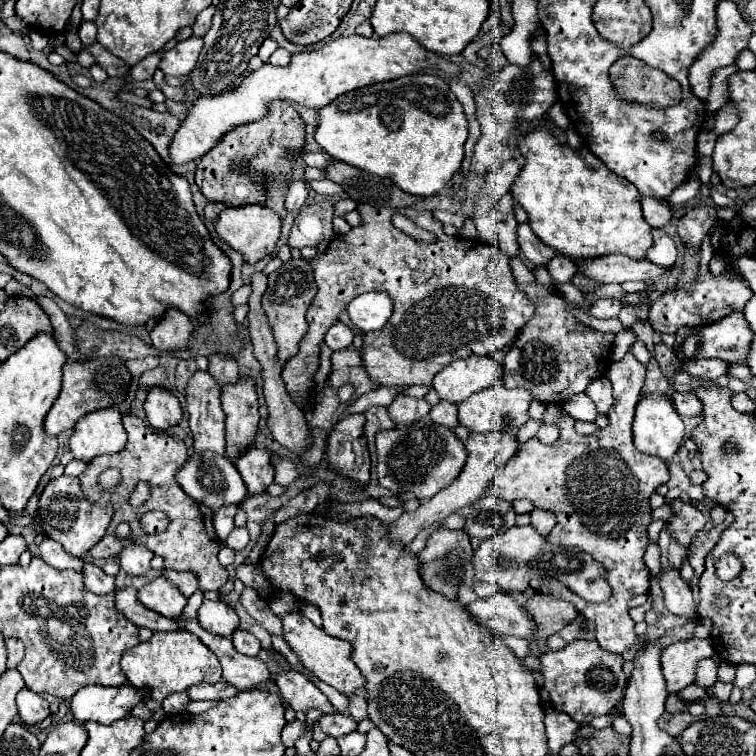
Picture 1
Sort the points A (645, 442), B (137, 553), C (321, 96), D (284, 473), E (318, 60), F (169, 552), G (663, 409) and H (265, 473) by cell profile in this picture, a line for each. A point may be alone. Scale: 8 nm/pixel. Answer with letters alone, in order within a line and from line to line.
A G
B
C E
D
F
H

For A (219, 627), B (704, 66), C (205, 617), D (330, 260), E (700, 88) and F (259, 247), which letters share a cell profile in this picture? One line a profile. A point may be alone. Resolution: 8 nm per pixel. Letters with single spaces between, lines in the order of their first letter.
A C
B E
D
F

